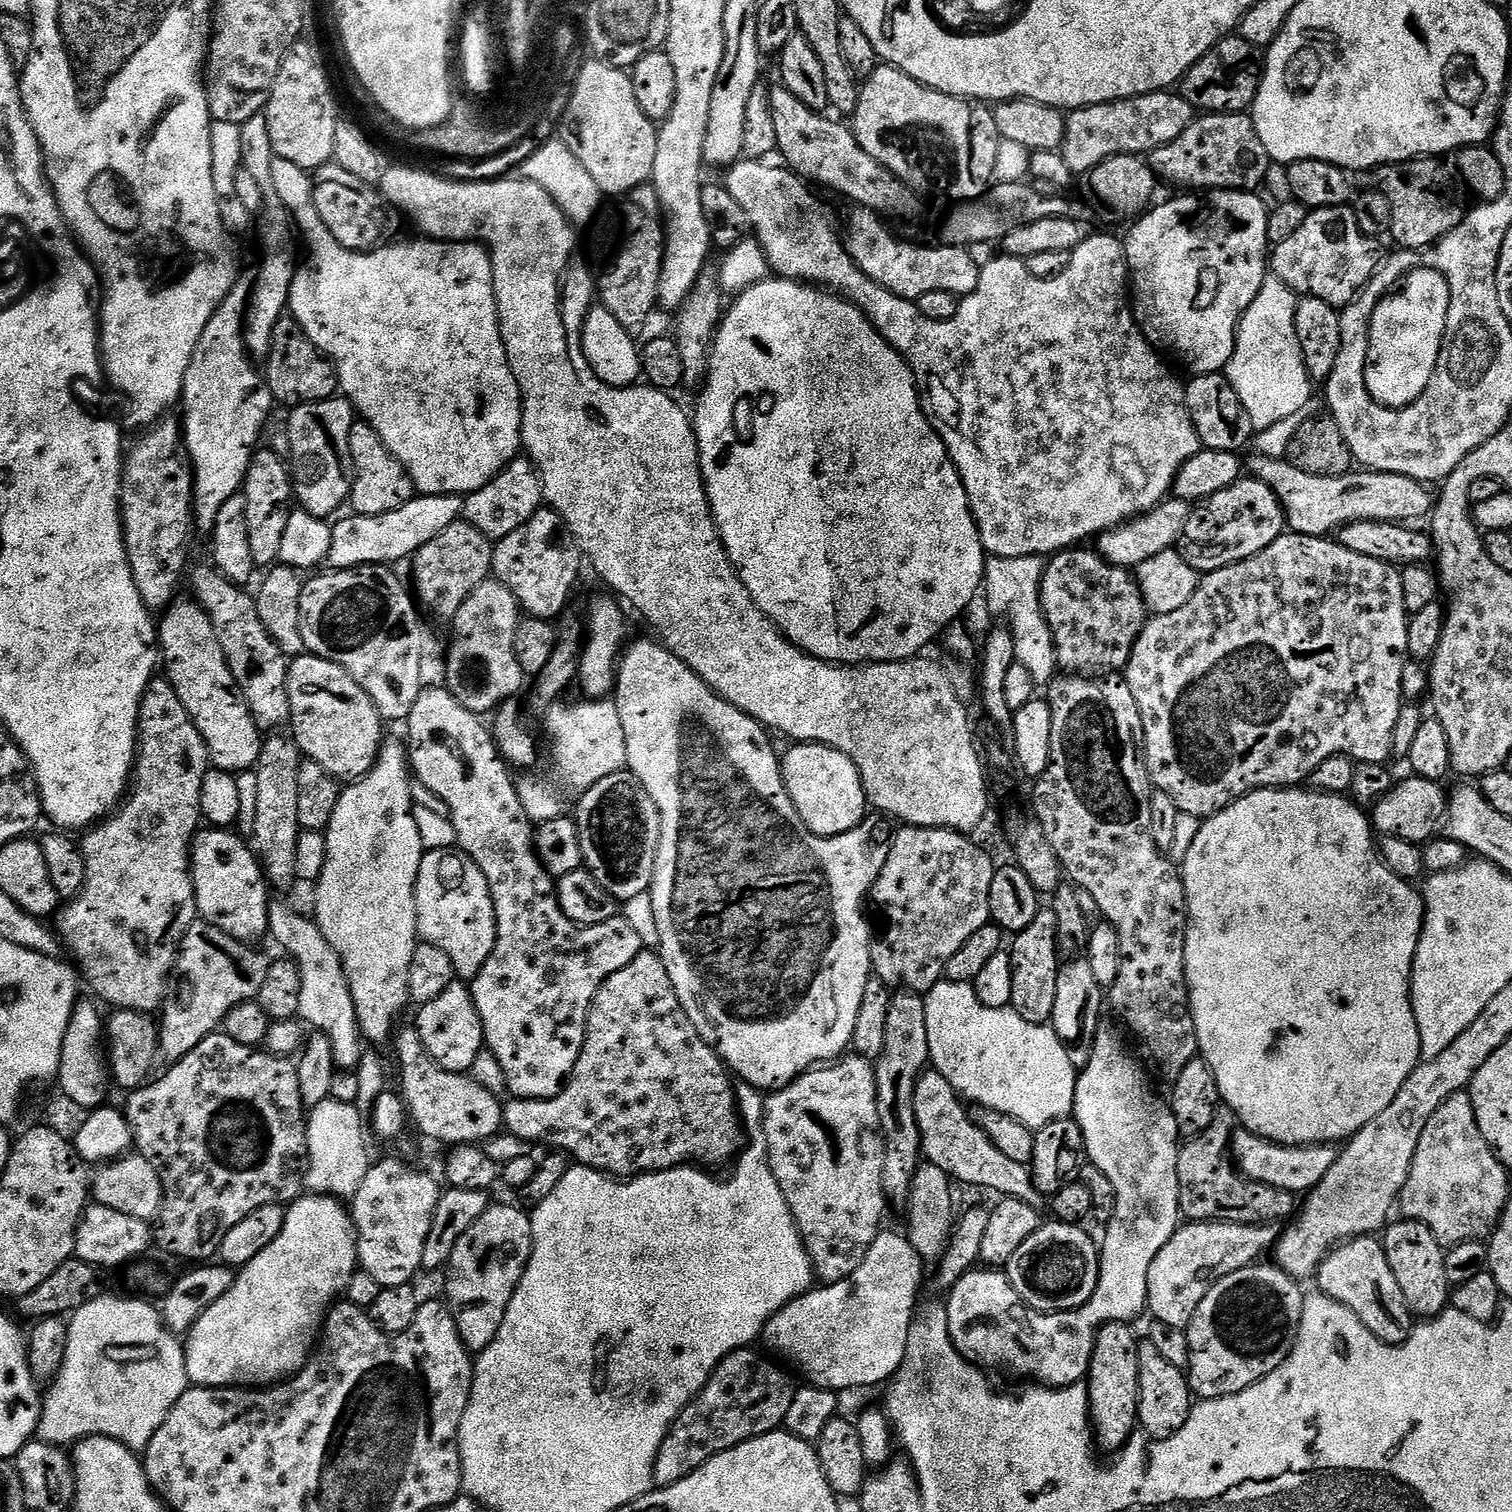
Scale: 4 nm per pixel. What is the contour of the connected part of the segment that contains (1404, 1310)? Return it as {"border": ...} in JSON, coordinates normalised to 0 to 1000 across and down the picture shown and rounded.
{"border":[[[896,817],[884,823],[873,836],[873,841],[869,845],[872,854],[888,861],[916,890],[926,890],[931,886],[935,878],[935,871],[930,863],[930,858],[923,847],[919,835],[917,833],[915,822],[909,817]]]}

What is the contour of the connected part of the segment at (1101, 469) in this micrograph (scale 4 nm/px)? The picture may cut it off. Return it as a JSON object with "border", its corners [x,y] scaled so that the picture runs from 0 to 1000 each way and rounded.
{"border":[[[492,104],[489,107],[483,109],[481,112],[480,116],[481,116],[481,119],[480,118],[480,124],[481,128],[485,131],[485,134],[488,134],[488,136],[491,136],[491,139],[493,142],[495,149],[499,151],[499,156],[503,159],[505,163],[506,168],[508,169],[508,177],[514,183],[518,184],[519,185],[528,185],[530,187],[542,187],[540,185],[546,185],[548,188],[550,189],[555,195],[558,196],[560,198],[563,198],[566,203],[571,205],[571,208],[574,210],[577,216],[581,218],[583,222],[585,222],[587,225],[591,228],[593,231],[595,232],[595,235],[597,235],[599,239],[602,242],[602,245],[604,247],[606,251],[606,255],[608,258],[608,261],[610,263],[610,267],[611,269],[611,272],[614,274],[614,278],[618,282],[618,284],[623,290],[623,292],[626,295],[626,298],[628,300],[628,303],[631,306],[632,306],[632,310],[634,313],[636,316],[636,319],[639,321],[639,329],[642,332],[642,337],[643,338],[643,342],[646,346],[646,351],[648,351],[648,358],[651,362],[651,366],[654,368],[662,368],[663,369],[676,369],[677,368],[690,368],[691,369],[695,368],[699,365],[703,365],[704,364],[708,363],[710,361],[714,360],[717,358],[719,354],[722,354],[722,356],[727,355],[729,352],[734,352],[735,350],[738,349],[740,347],[745,347],[747,344],[751,343],[751,341],[755,341],[756,339],[760,339],[762,336],[765,336],[766,334],[770,333],[771,329],[775,325],[775,319],[778,318],[778,314],[782,311],[782,308],[784,306],[787,306],[787,303],[790,303],[791,300],[795,298],[795,294],[794,292],[794,288],[791,286],[791,282],[790,279],[787,276],[786,273],[786,261],[784,259],[784,252],[780,251],[774,244],[770,241],[771,236],[768,235],[764,228],[762,228],[757,222],[756,220],[754,218],[754,215],[751,214],[751,207],[750,206],[749,202],[747,200],[747,181],[746,179],[746,169],[743,167],[743,161],[741,159],[738,159],[735,156],[722,156],[720,155],[718,159],[716,159],[714,163],[712,163],[712,166],[709,167],[709,173],[708,176],[705,179],[702,179],[702,181],[700,184],[694,184],[694,185],[690,185],[689,184],[684,184],[684,181],[681,181],[679,174],[677,171],[673,171],[671,169],[667,169],[666,168],[661,168],[659,172],[656,172],[654,175],[651,174],[648,178],[648,186],[647,189],[644,192],[643,192],[641,196],[637,196],[635,199],[635,204],[634,208],[631,208],[631,210],[628,210],[626,213],[618,213],[615,210],[612,210],[612,208],[610,208],[608,200],[597,197],[594,194],[591,194],[586,189],[583,189],[581,187],[578,187],[578,184],[575,184],[571,181],[569,177],[568,174],[565,171],[562,167],[558,165],[558,161],[556,159],[556,156],[554,154],[550,151],[550,148],[539,138],[540,132],[537,130],[534,130],[535,125],[533,124],[532,120],[530,119],[526,114],[522,112],[521,110],[515,110],[516,111],[513,111],[512,109],[508,108],[511,107],[503,107],[500,104]]]}

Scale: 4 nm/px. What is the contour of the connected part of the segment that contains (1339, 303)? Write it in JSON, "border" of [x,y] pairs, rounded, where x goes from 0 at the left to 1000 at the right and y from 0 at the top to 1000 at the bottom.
{"border":[[[894,136],[886,138],[868,138],[865,141],[861,152],[851,160],[843,162],[840,167],[840,180],[860,196],[874,197],[880,204],[888,205],[898,197],[899,192],[906,187],[906,184],[913,177],[914,167],[910,165],[911,159],[904,156],[898,149],[898,144]]]}

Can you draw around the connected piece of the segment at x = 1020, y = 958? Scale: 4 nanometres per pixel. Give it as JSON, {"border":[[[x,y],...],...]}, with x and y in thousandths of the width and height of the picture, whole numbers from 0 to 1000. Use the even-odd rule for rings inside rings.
{"border":[[[688,600],[684,610],[681,610],[679,615],[671,617],[670,622],[672,622],[668,626],[668,632],[671,639],[671,657],[668,665],[674,672],[679,673],[679,676],[693,677],[697,671],[697,660],[700,658],[700,644],[702,637],[698,623],[698,608],[695,600]]]}

